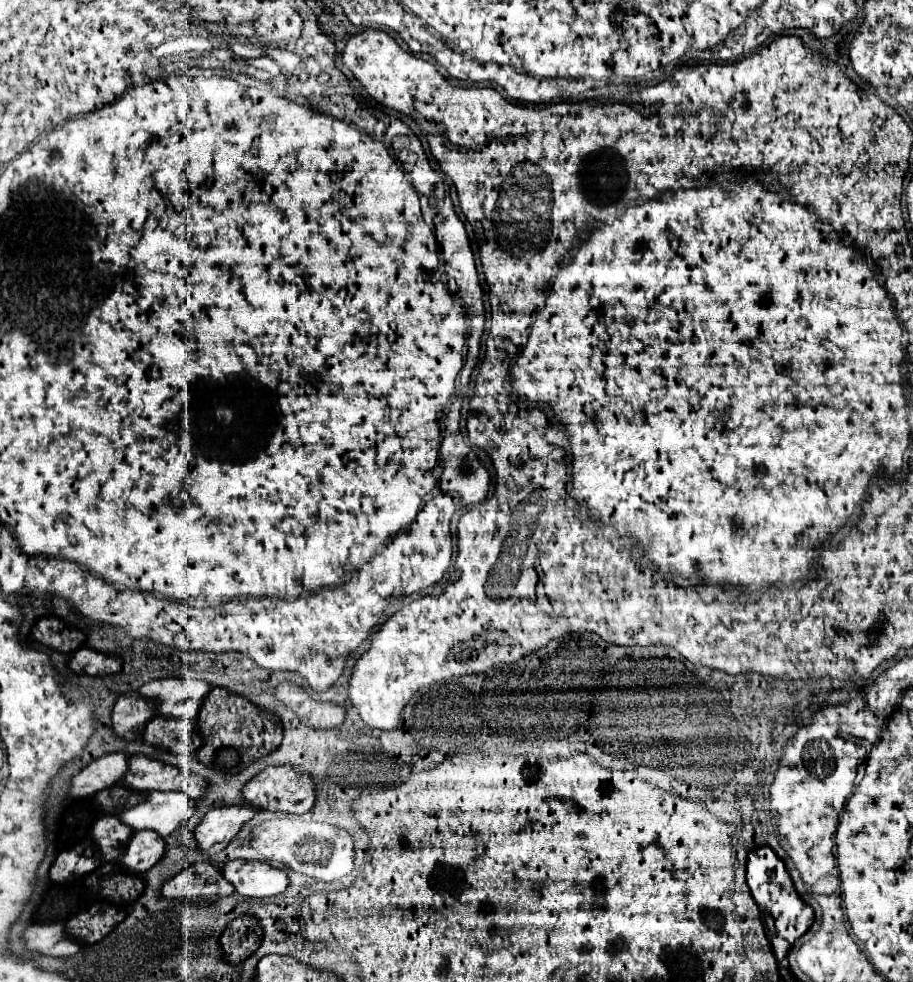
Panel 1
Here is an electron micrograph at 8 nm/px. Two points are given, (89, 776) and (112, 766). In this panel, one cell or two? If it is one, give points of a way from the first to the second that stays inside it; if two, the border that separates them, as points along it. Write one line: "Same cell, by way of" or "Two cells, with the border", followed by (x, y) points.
Same cell, by way of (101, 770)

